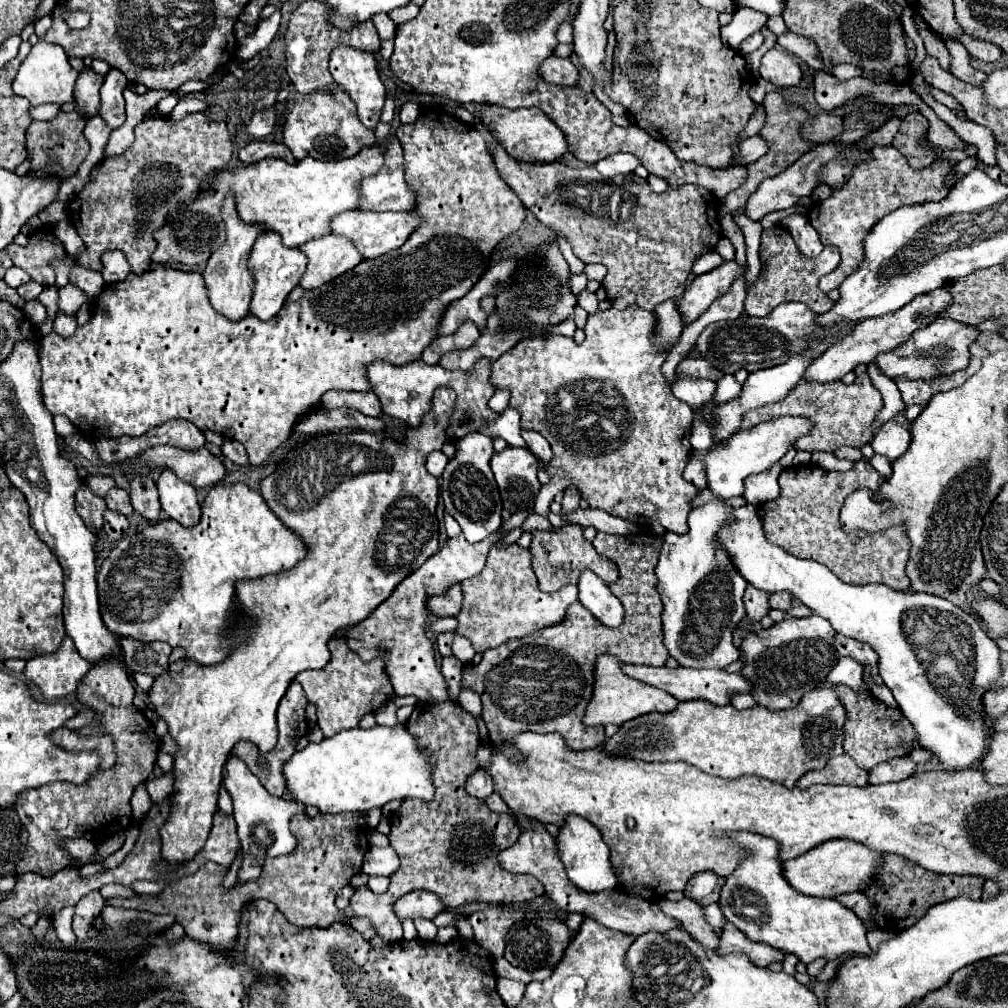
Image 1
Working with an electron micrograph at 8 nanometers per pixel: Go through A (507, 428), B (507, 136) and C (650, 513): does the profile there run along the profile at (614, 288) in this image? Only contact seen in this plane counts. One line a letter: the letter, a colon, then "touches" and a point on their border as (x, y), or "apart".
A: apart
B: touches (511, 155)
C: touches (633, 304)

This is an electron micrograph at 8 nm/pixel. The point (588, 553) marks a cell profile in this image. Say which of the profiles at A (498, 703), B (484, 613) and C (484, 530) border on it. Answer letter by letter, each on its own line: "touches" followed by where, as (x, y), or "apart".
A: touches (609, 559)
B: touches (537, 580)
C: apart

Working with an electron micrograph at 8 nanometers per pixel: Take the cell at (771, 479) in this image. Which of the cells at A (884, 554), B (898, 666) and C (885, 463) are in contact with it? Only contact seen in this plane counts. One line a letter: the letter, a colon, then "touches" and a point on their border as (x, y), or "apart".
A: touches (778, 490)
B: touches (754, 505)
C: apart

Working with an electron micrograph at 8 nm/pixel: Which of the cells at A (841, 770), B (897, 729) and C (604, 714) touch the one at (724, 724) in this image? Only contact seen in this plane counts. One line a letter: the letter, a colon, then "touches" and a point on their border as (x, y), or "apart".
A: touches (817, 768)
B: touches (845, 713)
C: touches (650, 713)

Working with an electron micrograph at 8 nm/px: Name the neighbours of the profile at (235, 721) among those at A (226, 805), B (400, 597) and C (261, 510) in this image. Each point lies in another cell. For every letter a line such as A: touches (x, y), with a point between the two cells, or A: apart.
A: touches (218, 795)
B: touches (392, 591)
C: touches (256, 579)

